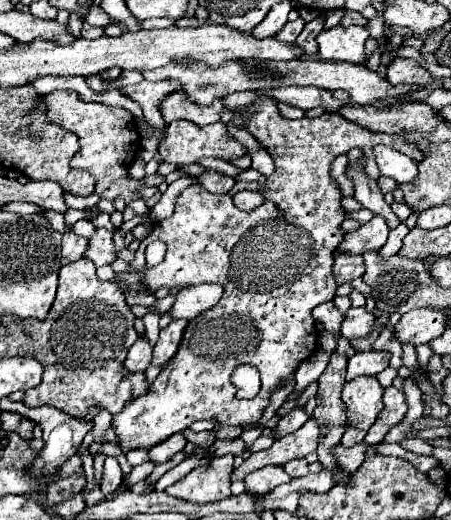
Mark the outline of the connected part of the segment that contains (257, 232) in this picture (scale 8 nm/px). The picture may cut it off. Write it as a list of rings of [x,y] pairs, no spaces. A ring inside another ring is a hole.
[[[260,97],[258,101],[254,101],[252,105],[248,105],[246,109],[238,109],[238,111],[240,111],[240,115],[242,115],[242,119],[244,119],[244,123],[246,123],[248,133],[260,143],[262,149],[268,151],[268,155],[270,155],[272,161],[274,161],[274,173],[266,179],[266,185],[260,185],[258,181],[252,181],[252,183],[242,183],[242,181],[238,181],[238,183],[234,183],[234,187],[232,187],[228,193],[220,193],[220,195],[214,195],[214,193],[206,191],[202,185],[190,185],[188,189],[184,189],[184,191],[176,197],[174,215],[168,217],[168,219],[164,219],[164,221],[160,221],[160,223],[156,223],[154,229],[152,229],[152,233],[150,233],[150,237],[146,237],[146,239],[140,243],[140,247],[138,247],[138,251],[136,251],[136,259],[130,263],[130,265],[134,267],[134,271],[132,271],[132,273],[122,273],[122,275],[118,275],[118,277],[124,279],[130,287],[134,287],[134,289],[138,289],[138,291],[150,291],[150,293],[154,293],[158,287],[178,287],[178,289],[182,289],[182,287],[190,287],[190,285],[198,285],[198,283],[218,283],[218,285],[224,287],[224,295],[222,295],[220,303],[218,303],[214,309],[210,309],[210,311],[206,311],[206,313],[202,313],[202,315],[198,315],[196,319],[190,321],[190,325],[186,327],[186,333],[184,333],[184,339],[182,339],[182,343],[180,343],[178,353],[168,361],[166,369],[164,369],[164,371],[156,377],[156,381],[150,385],[150,391],[148,391],[146,395],[138,397],[138,399],[130,401],[118,415],[114,415],[112,427],[114,427],[114,431],[116,431],[116,443],[120,445],[120,449],[122,449],[124,453],[130,451],[130,449],[150,449],[150,447],[154,447],[156,443],[166,441],[170,435],[188,429],[194,421],[200,421],[200,419],[214,419],[214,421],[218,421],[218,423],[222,423],[222,425],[240,425],[240,427],[242,427],[242,425],[256,423],[256,421],[262,417],[262,411],[266,409],[266,405],[270,403],[270,393],[272,393],[276,387],[280,387],[282,381],[290,379],[290,377],[296,373],[298,365],[300,365],[302,361],[306,361],[306,359],[316,351],[316,347],[318,347],[318,331],[316,331],[316,327],[314,327],[312,309],[314,309],[316,305],[324,303],[324,301],[332,301],[334,295],[336,295],[336,287],[338,287],[338,285],[336,285],[336,281],[334,281],[334,277],[332,277],[332,263],[334,263],[334,251],[336,251],[336,247],[340,245],[340,241],[344,239],[342,221],[346,219],[346,217],[344,217],[346,211],[344,211],[342,205],[340,205],[342,193],[340,193],[340,189],[338,189],[338,185],[336,185],[336,181],[334,181],[334,177],[332,177],[332,173],[330,173],[332,161],[334,161],[338,155],[346,155],[346,153],[348,153],[350,149],[354,149],[354,147],[376,147],[376,145],[386,145],[386,147],[398,149],[400,153],[412,157],[414,161],[422,161],[422,159],[424,159],[422,149],[414,147],[414,143],[408,143],[408,141],[404,141],[404,139],[398,137],[398,135],[368,131],[368,129],[356,125],[356,123],[346,121],[344,117],[338,117],[338,113],[324,113],[322,117],[316,117],[316,119],[304,117],[304,119],[298,119],[298,121],[290,121],[290,119],[286,119],[286,117],[280,115],[276,101],[270,99],[270,97]],[[242,189],[260,191],[260,193],[264,195],[264,199],[266,199],[264,205],[260,205],[260,207],[258,207],[256,211],[252,211],[252,213],[244,213],[244,211],[236,209],[234,203],[232,203],[232,197],[234,197],[238,191],[242,191]],[[156,239],[160,239],[160,241],[164,241],[164,243],[168,245],[166,257],[164,257],[164,261],[162,261],[160,265],[156,265],[156,267],[146,267],[146,269],[144,269],[144,243],[152,243],[152,241],[156,241]],[[244,363],[254,365],[254,367],[260,371],[260,377],[262,377],[262,389],[260,389],[260,393],[258,393],[254,399],[250,399],[250,401],[240,401],[240,399],[236,399],[236,397],[234,397],[234,395],[236,395],[236,387],[230,383],[232,371],[234,371],[238,365],[244,365]]]

